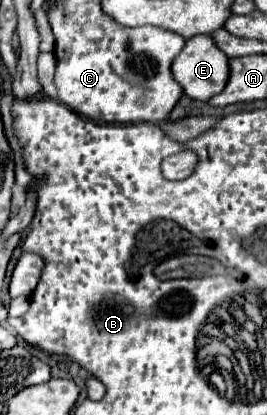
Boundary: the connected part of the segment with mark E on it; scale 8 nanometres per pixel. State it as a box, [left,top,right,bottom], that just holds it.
[172,35,230,101]

